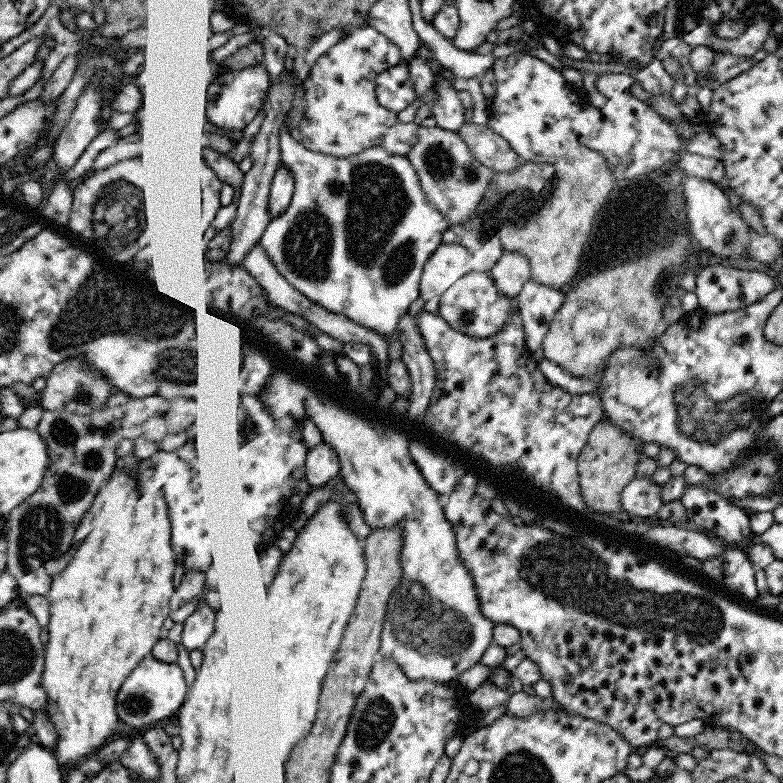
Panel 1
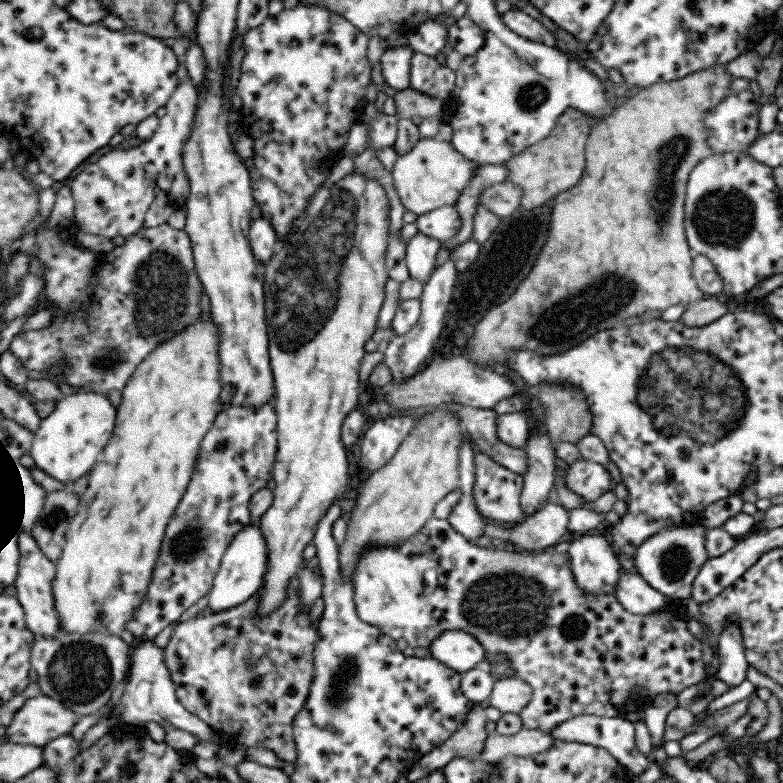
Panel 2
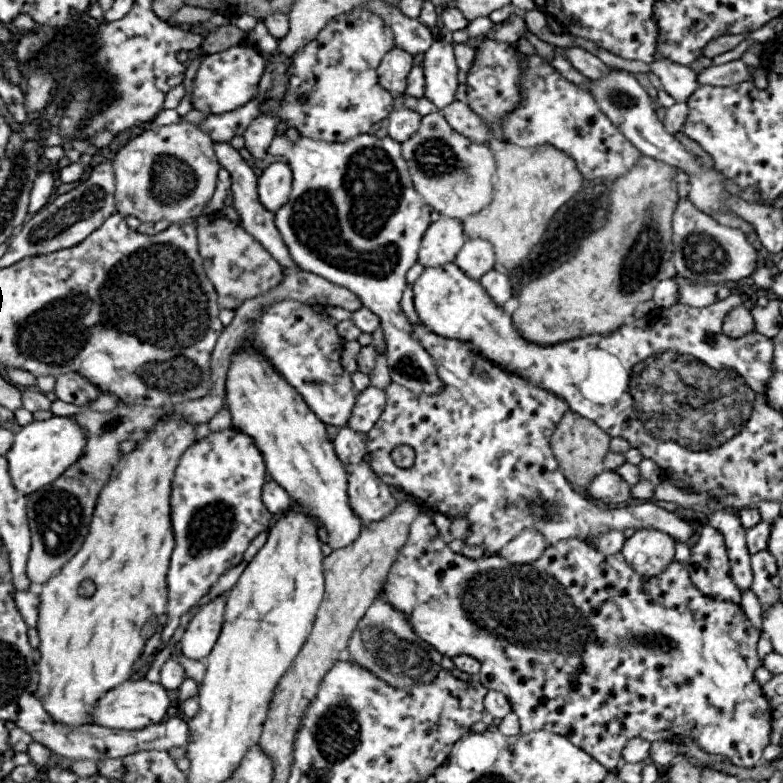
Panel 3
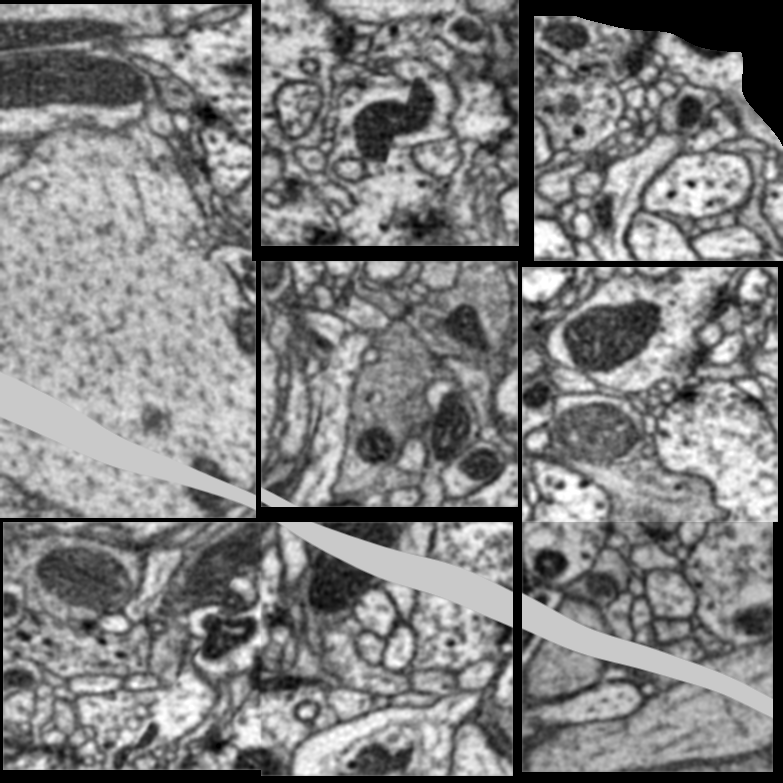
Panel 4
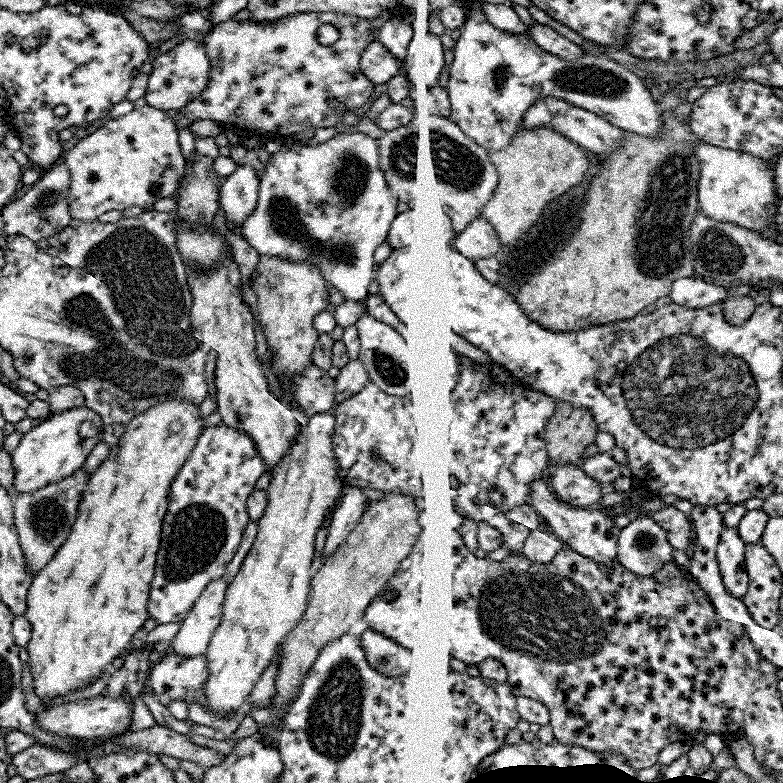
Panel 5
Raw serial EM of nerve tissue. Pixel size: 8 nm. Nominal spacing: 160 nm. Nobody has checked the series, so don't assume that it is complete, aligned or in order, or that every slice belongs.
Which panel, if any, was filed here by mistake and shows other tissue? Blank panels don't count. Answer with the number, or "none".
4

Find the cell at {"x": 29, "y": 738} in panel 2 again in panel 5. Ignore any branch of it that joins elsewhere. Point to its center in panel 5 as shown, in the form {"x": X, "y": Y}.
{"x": 100, "y": 718}

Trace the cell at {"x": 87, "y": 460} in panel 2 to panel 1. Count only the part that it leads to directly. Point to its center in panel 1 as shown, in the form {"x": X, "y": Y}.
{"x": 17, "y": 462}

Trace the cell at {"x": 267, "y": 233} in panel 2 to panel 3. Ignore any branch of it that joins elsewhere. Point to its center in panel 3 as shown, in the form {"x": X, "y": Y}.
{"x": 275, "y": 190}

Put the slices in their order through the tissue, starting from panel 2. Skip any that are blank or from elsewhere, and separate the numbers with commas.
2, 5, 3, 1

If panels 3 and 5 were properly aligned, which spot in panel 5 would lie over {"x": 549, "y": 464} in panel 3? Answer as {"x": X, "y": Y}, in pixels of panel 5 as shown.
{"x": 544, "y": 457}

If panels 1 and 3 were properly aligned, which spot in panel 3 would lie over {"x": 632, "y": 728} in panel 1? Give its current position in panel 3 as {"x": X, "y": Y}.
{"x": 601, "y": 750}

